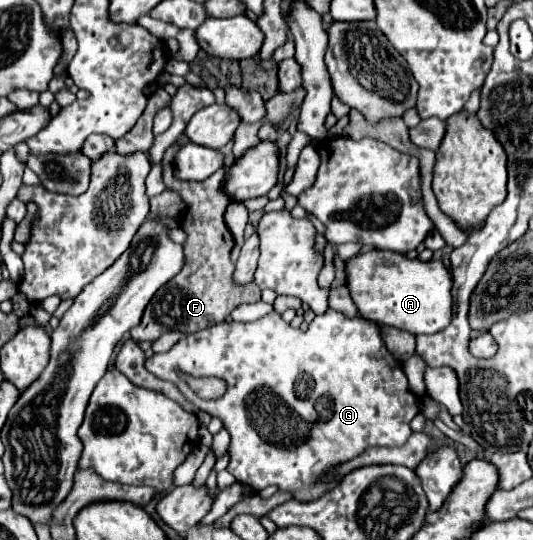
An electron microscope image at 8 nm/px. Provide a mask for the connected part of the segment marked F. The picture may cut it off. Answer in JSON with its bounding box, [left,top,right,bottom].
[130,143,260,341]

